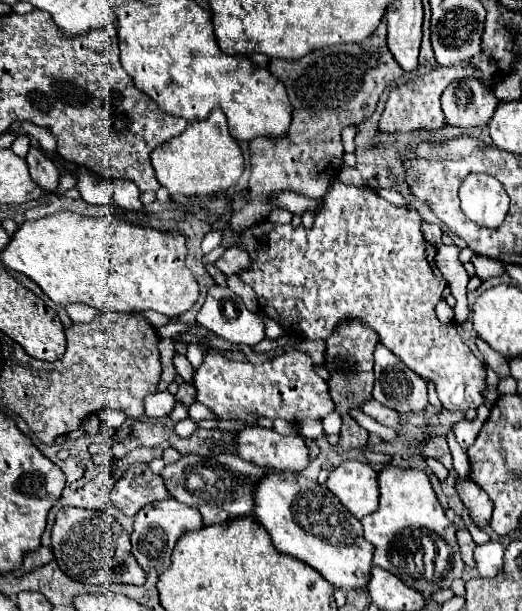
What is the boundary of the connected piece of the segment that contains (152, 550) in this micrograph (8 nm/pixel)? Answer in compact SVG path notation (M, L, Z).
M166 498L166 500L156 500L152 504L146 504L144 508L140 508L140 512L136 514L134 520L134 532L132 532L132 552L138 560L138 564L148 570L154 568L156 572L162 572L170 566L170 554L172 548L176 544L176 540L188 532L188 530L198 530L202 526L202 514L198 508L186 506L174 498Z

